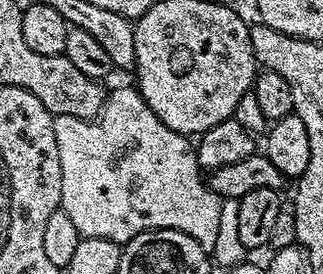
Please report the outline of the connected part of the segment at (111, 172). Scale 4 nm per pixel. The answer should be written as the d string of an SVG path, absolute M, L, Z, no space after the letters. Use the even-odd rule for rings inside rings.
M137 86L118 87L115 91L111 90L106 97L106 104L102 107L102 114L96 119L81 119L80 117L68 117L67 115L54 116L54 128L56 129L56 145L60 149L60 173L62 174L62 206L60 208L64 213L68 213L76 225L79 236L87 239L88 237L108 237L108 241L116 241L123 245L130 242L140 233L145 231L163 231L172 229L185 235L190 235L192 241L196 241L208 253L213 252L213 247L217 245L218 238L222 235L222 207L224 200L209 187L204 178L204 172L198 165L198 152L195 144L189 138L164 125L152 109L144 101L144 97L138 92Z

